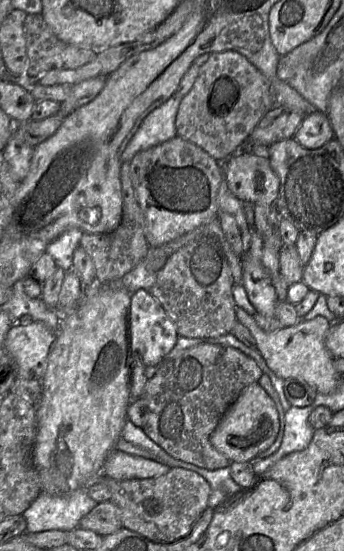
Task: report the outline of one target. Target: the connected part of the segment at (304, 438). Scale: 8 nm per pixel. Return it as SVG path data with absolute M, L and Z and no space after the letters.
M313 405L303 408L291 406L286 411L282 443L275 452L276 461L272 462L266 470L283 457L308 447L314 434L314 429L308 422L309 415L313 409Z

